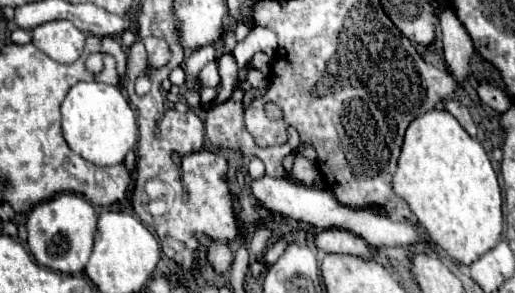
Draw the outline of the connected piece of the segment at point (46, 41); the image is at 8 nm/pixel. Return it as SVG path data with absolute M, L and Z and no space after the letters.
M49 21L33 29L33 43L59 63L73 63L83 53L85 35L69 21Z

